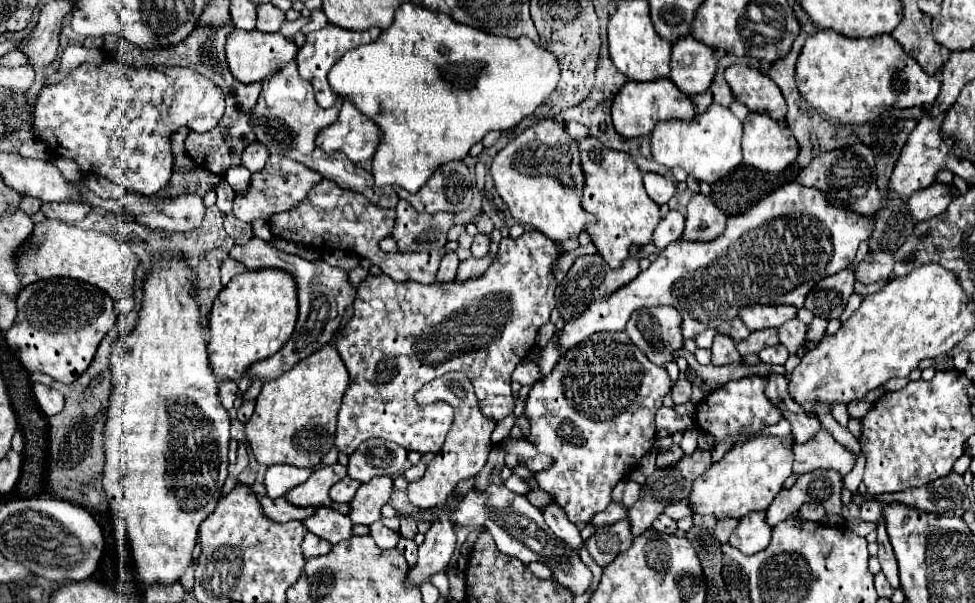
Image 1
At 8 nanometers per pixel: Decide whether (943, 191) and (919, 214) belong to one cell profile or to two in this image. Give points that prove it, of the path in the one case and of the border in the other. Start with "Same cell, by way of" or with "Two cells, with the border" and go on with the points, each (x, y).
Same cell, by way of (923, 201)

